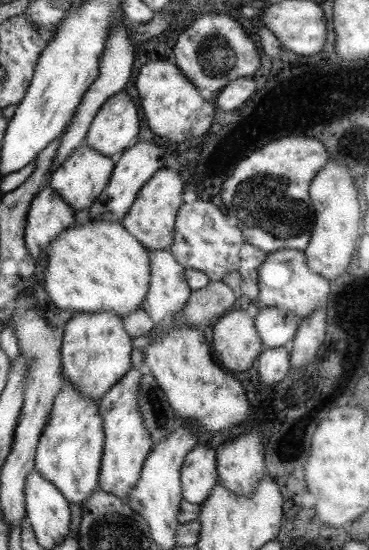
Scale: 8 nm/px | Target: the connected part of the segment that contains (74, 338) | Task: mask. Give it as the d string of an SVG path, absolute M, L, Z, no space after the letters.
M111 312L89 313L70 313L65 317L63 323L64 331L60 342L60 360L62 378L71 382L71 385L83 395L93 401L98 401L111 386L115 385L127 371L131 368L129 361L132 350L132 339L125 329L123 329L122 319Z

